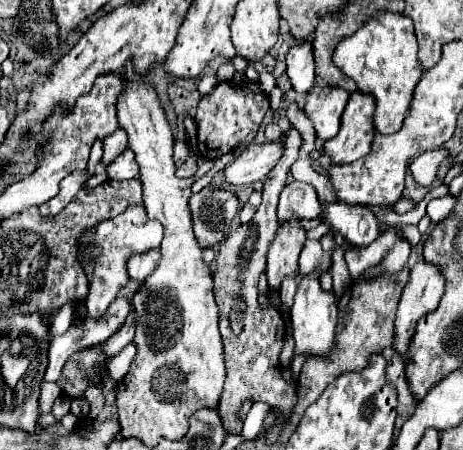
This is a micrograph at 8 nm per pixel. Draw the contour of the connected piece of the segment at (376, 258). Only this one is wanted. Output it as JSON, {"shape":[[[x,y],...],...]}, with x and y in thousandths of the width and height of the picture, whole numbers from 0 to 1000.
{"shape":[[[840,504],[832,513],[832,522],[823,522],[810,540],[801,540],[797,549],[780,553],[780,549],[762,549],[762,553],[749,553],[745,558],[745,580],[749,580],[749,593],[754,593],[754,607],[758,607],[758,620],[771,620],[780,616],[793,598],[819,589],[827,580],[827,571],[836,567],[836,558],[857,540],[866,536],[853,518],[849,504]]]}

